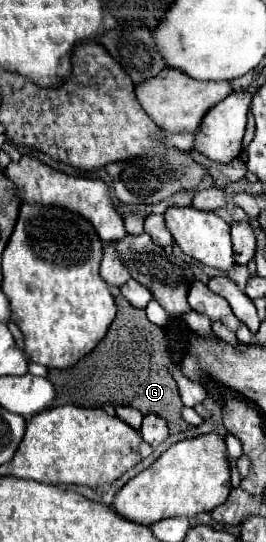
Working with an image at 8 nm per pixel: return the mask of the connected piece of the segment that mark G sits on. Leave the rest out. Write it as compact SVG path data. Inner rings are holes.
M117 298L115 304L119 308L117 316L99 346L67 370L49 370L47 378L57 390L57 398L53 404L75 404L81 408L101 408L103 404L111 404L115 408L131 406L141 410L143 414L163 416L169 426L169 434L195 428L181 418L183 402L169 370L173 360L167 346L169 340L165 330L151 324L145 316L145 310L131 306L125 298ZM133 358L139 362L129 364L129 360Z

